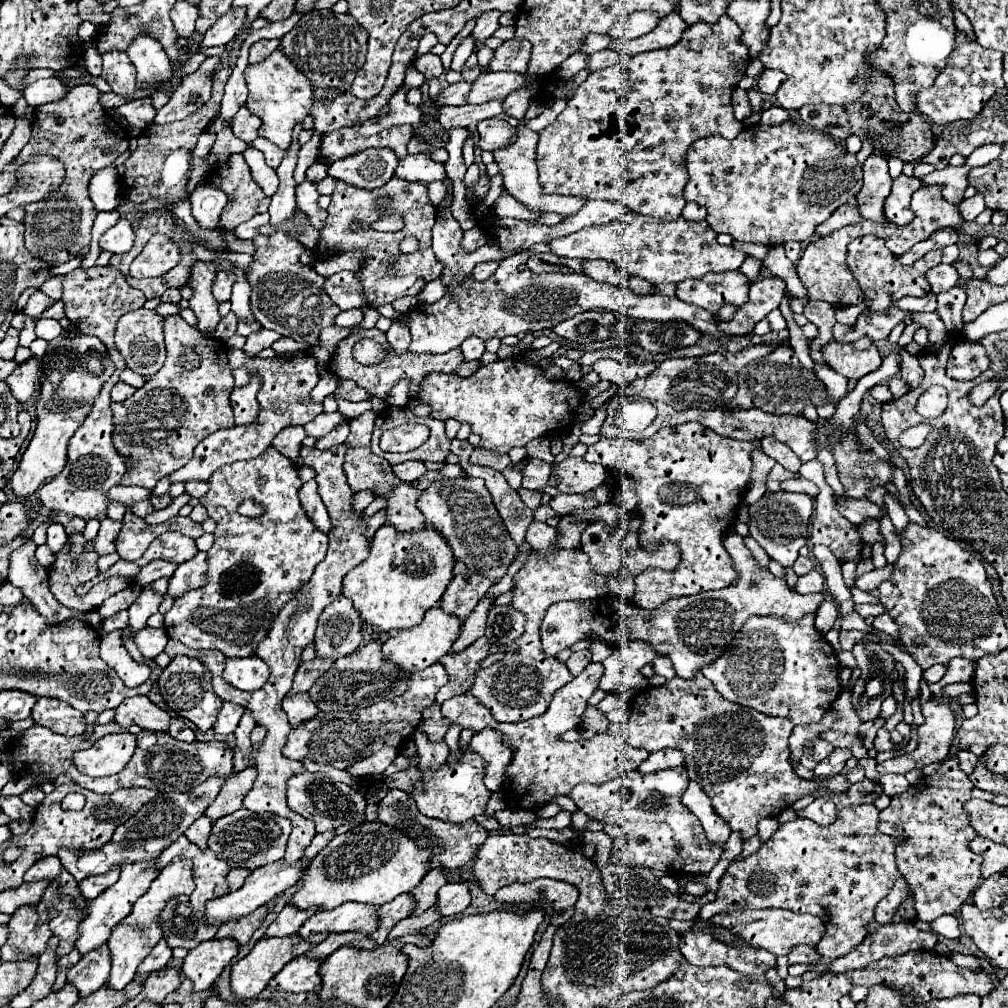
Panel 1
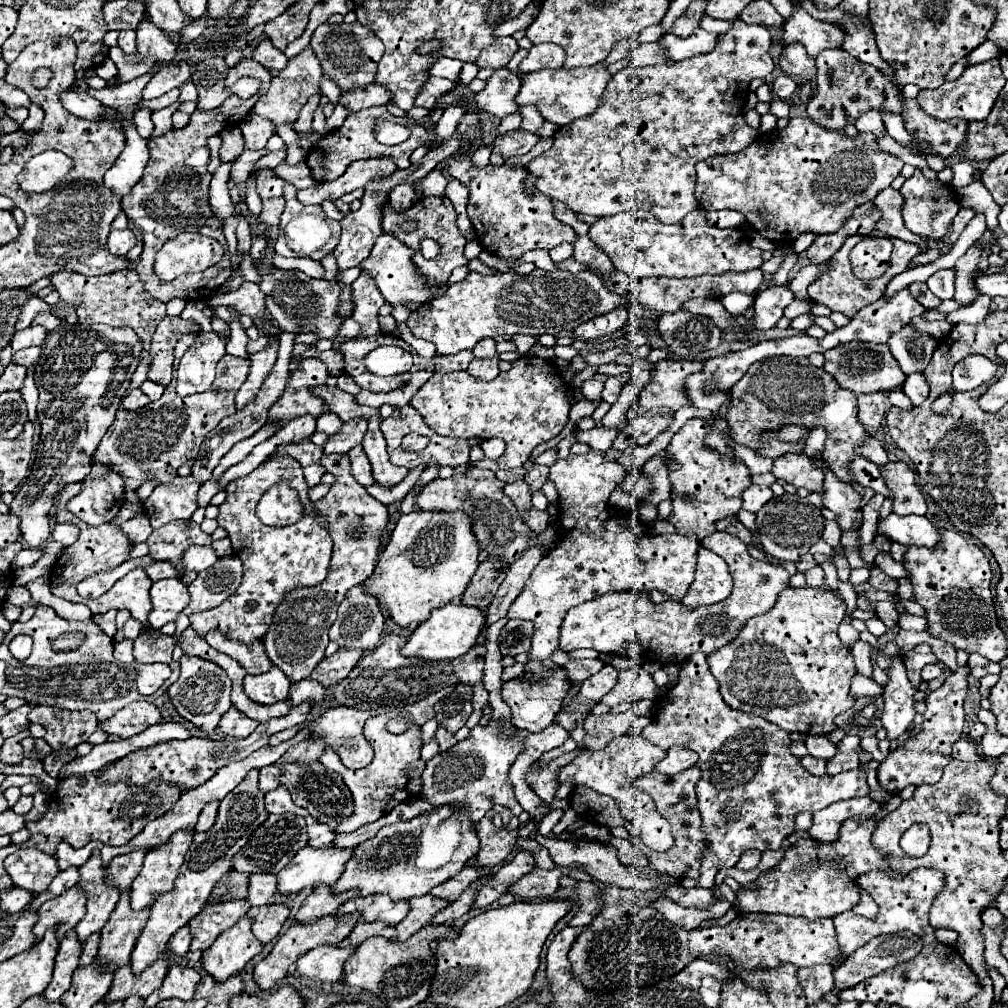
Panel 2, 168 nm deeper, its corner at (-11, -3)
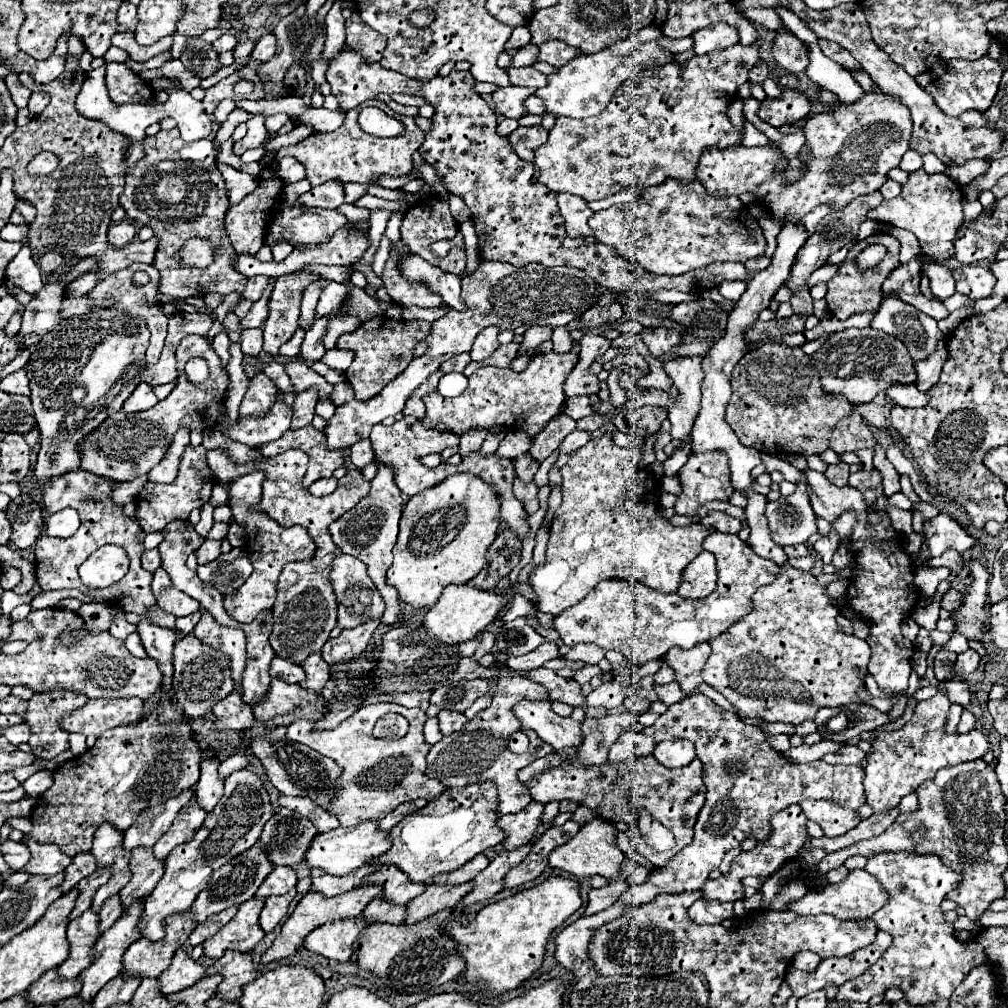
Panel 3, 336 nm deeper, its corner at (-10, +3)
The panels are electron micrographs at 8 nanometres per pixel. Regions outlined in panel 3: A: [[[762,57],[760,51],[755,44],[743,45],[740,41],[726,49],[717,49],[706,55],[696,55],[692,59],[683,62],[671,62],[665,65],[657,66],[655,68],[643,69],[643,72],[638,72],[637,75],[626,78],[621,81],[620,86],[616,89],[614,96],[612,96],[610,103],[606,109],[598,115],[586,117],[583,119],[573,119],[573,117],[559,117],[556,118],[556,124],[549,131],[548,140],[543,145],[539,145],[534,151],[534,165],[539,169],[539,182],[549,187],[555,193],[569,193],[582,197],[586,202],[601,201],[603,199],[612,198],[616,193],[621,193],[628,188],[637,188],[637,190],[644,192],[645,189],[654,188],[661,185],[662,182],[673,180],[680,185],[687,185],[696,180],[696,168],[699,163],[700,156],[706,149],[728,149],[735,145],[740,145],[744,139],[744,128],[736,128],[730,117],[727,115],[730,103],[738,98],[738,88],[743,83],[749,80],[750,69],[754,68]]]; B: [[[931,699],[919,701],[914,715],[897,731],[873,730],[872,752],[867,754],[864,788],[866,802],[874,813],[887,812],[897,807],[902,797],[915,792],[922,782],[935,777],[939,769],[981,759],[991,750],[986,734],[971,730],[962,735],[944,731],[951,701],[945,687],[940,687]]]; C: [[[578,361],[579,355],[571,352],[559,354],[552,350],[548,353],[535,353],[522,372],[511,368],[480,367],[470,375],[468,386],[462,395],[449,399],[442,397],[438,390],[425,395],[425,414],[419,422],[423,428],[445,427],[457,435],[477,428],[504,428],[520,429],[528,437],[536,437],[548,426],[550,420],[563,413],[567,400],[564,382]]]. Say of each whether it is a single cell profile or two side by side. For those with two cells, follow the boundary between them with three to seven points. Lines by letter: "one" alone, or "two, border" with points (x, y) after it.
A: one
B: one
C: one

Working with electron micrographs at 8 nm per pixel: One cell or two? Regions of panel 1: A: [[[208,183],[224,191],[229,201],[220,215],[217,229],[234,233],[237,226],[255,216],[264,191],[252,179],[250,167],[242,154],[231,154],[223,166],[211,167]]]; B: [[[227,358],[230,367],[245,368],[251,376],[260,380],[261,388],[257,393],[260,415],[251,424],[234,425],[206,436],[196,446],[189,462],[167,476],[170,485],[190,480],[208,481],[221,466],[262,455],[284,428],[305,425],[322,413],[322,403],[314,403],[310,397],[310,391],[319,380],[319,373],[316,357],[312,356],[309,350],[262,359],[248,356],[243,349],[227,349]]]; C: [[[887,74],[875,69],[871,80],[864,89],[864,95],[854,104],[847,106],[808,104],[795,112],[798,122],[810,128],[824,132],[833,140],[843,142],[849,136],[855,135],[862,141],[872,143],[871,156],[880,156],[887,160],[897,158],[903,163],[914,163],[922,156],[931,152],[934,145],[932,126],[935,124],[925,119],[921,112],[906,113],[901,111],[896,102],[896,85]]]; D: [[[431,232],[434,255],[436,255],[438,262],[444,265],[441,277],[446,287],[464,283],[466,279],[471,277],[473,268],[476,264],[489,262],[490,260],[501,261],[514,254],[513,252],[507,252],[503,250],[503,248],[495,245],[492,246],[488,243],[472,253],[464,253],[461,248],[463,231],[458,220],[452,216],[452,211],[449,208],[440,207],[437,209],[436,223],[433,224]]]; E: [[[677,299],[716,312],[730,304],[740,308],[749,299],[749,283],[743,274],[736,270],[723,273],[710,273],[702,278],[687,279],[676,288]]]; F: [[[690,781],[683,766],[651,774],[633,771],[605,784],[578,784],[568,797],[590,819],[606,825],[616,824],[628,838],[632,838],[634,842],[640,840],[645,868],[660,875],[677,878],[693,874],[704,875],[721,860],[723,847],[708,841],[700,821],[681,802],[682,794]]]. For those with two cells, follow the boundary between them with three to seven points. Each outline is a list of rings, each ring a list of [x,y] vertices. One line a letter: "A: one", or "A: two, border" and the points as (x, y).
A: one
B: one
C: one
D: one
E: one
F: one

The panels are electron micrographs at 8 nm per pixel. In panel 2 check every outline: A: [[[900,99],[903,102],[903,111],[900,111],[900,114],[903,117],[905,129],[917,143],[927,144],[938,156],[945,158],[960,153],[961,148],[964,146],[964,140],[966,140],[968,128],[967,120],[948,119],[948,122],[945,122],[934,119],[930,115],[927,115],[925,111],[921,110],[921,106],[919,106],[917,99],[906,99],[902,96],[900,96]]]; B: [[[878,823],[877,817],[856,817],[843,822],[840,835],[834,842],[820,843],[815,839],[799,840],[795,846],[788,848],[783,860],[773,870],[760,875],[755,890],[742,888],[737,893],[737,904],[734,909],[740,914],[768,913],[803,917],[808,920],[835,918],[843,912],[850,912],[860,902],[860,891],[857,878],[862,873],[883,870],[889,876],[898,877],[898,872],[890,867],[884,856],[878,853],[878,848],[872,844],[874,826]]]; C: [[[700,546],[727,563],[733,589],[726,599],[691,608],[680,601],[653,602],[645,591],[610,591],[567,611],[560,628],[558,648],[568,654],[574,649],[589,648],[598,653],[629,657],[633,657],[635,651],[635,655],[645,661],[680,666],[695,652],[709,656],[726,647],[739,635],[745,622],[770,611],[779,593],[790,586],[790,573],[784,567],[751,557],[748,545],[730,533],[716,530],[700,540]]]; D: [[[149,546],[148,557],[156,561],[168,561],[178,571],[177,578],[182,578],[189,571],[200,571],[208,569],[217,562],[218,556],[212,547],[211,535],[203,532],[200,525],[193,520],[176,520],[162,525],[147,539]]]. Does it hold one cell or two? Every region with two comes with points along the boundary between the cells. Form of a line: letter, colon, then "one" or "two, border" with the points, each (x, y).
A: one
B: one
C: one
D: two, border (211, 546), (198, 544), (190, 546), (181, 557), (181, 563), (186, 571)

